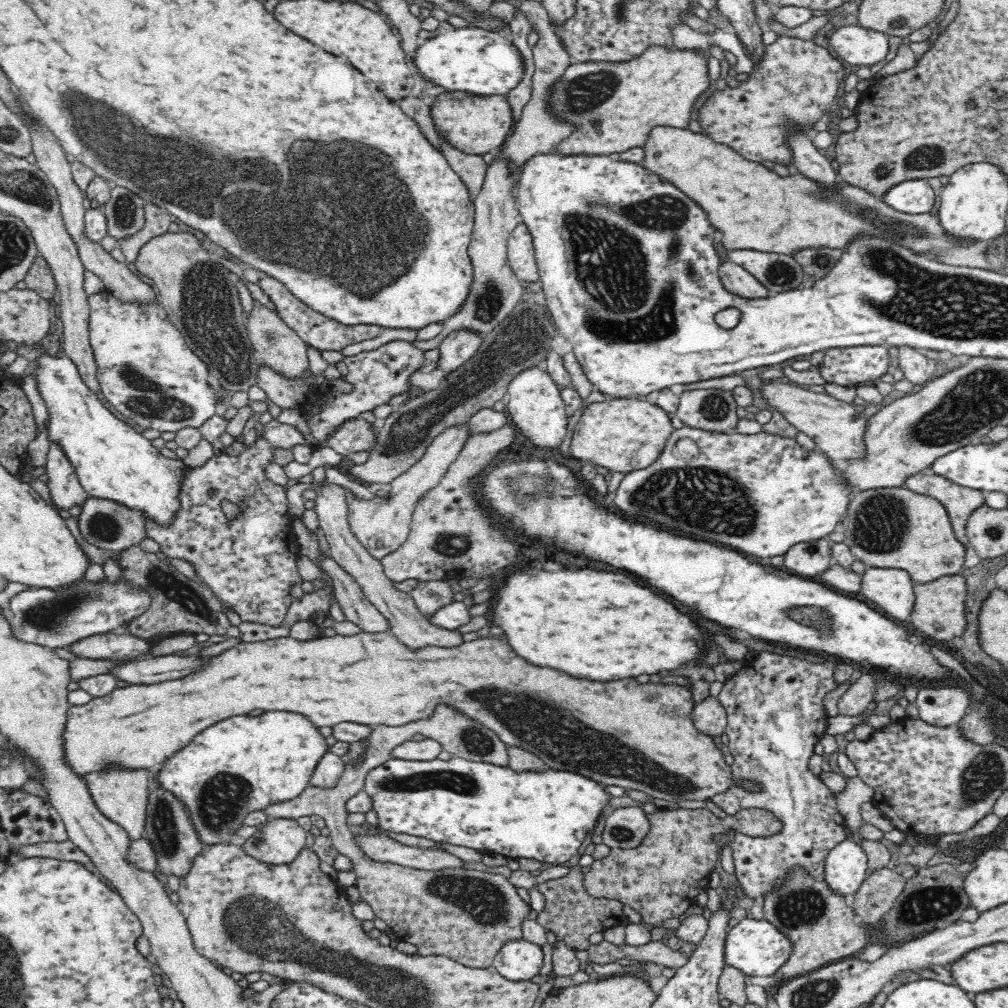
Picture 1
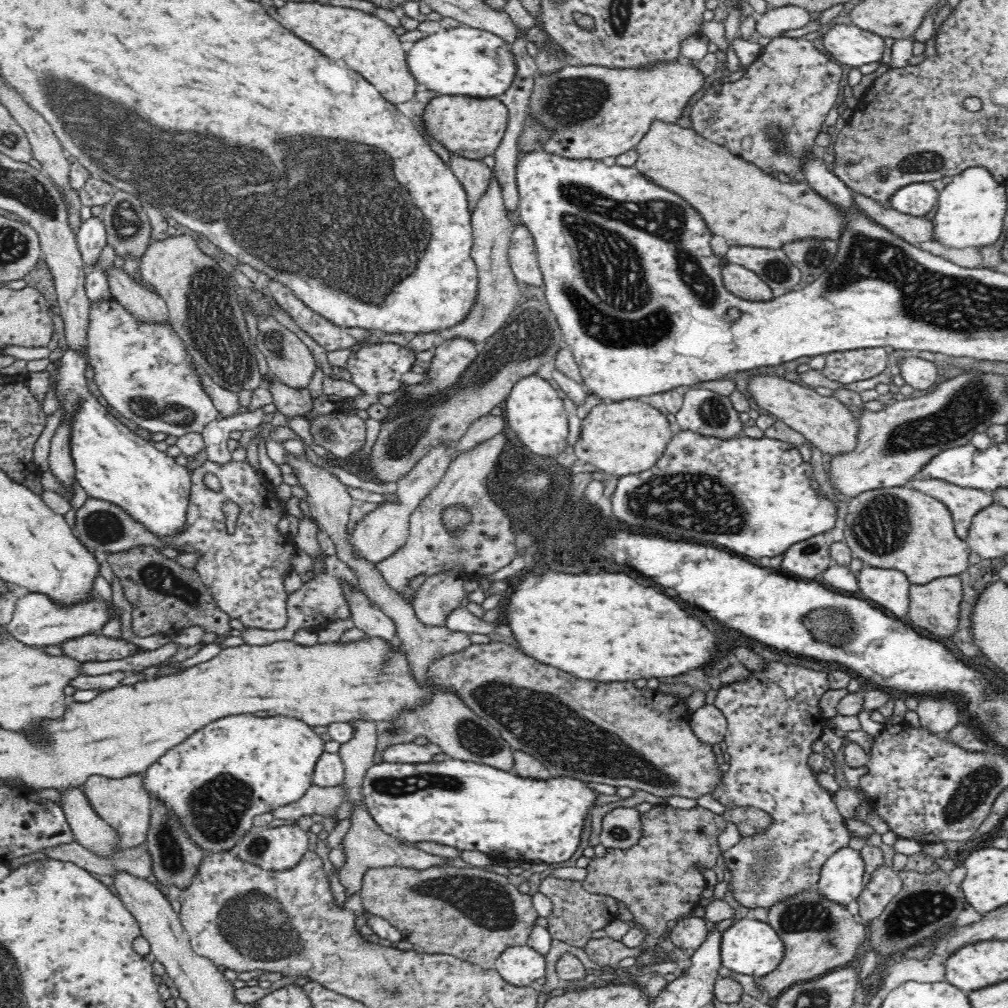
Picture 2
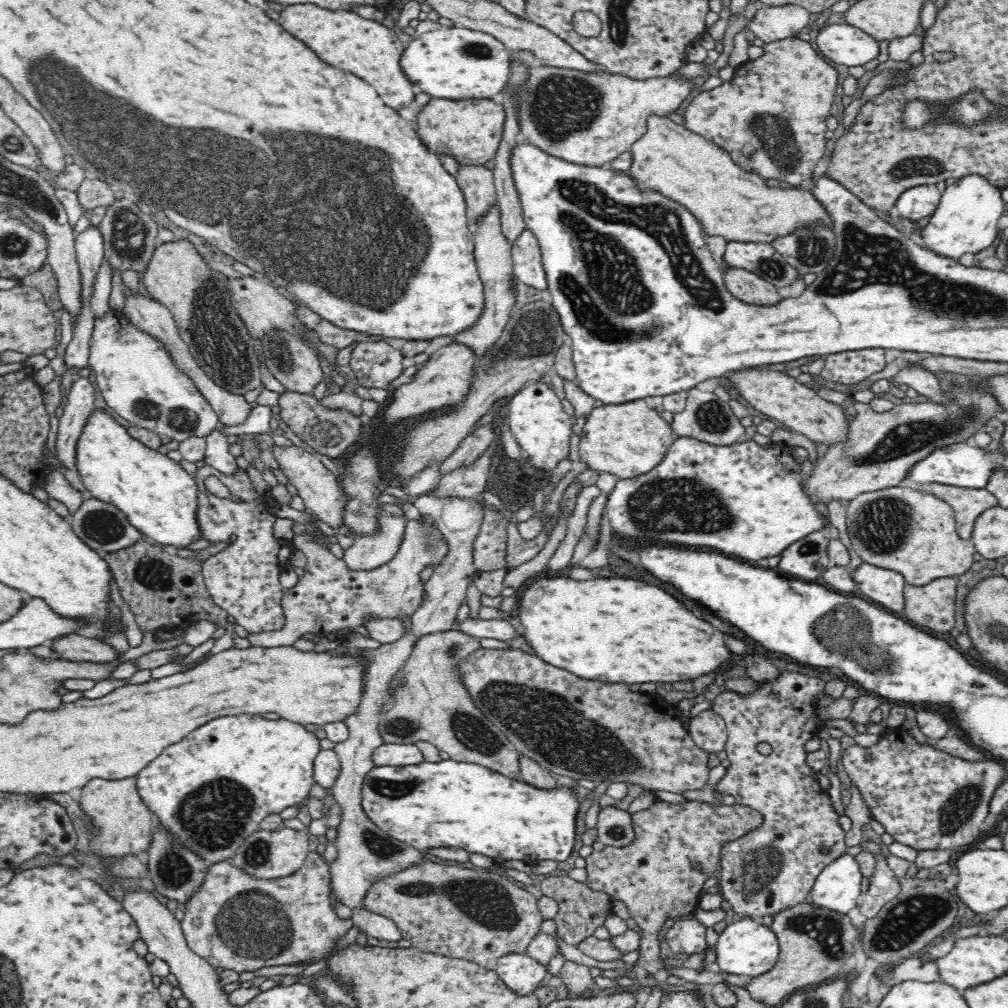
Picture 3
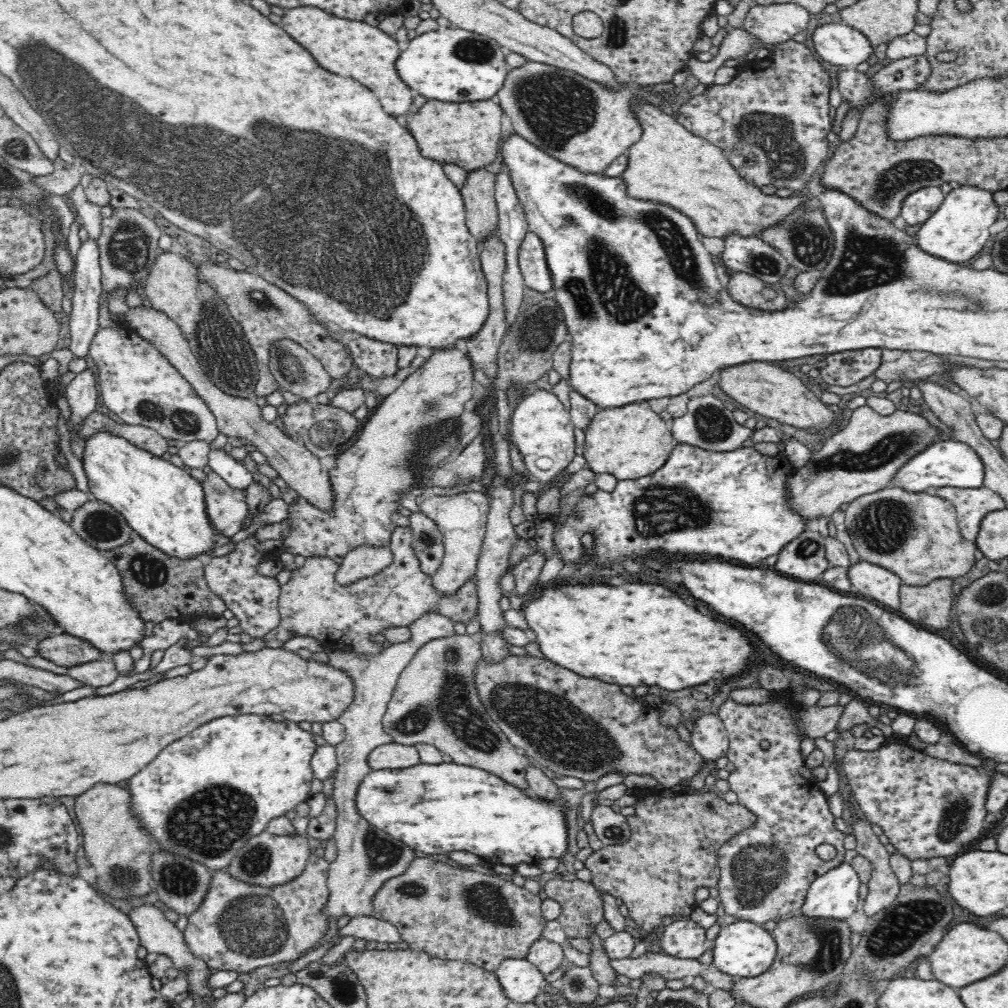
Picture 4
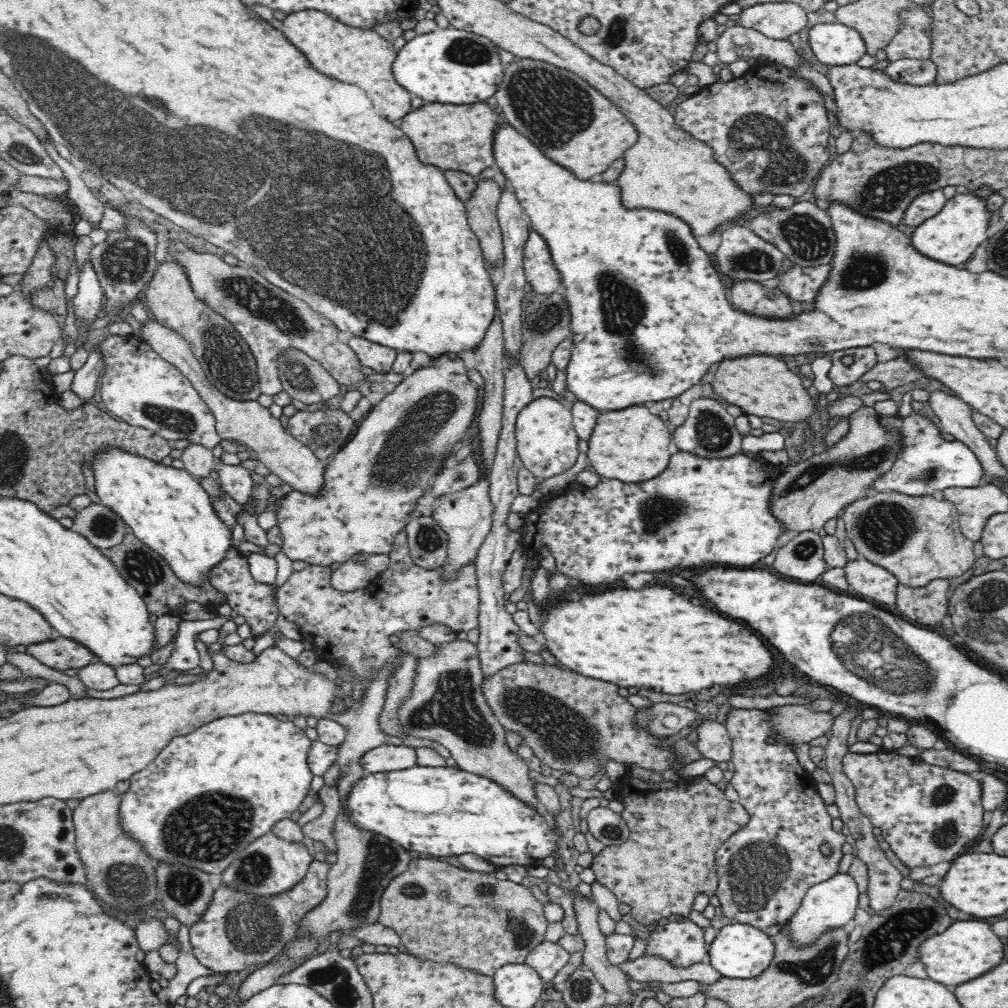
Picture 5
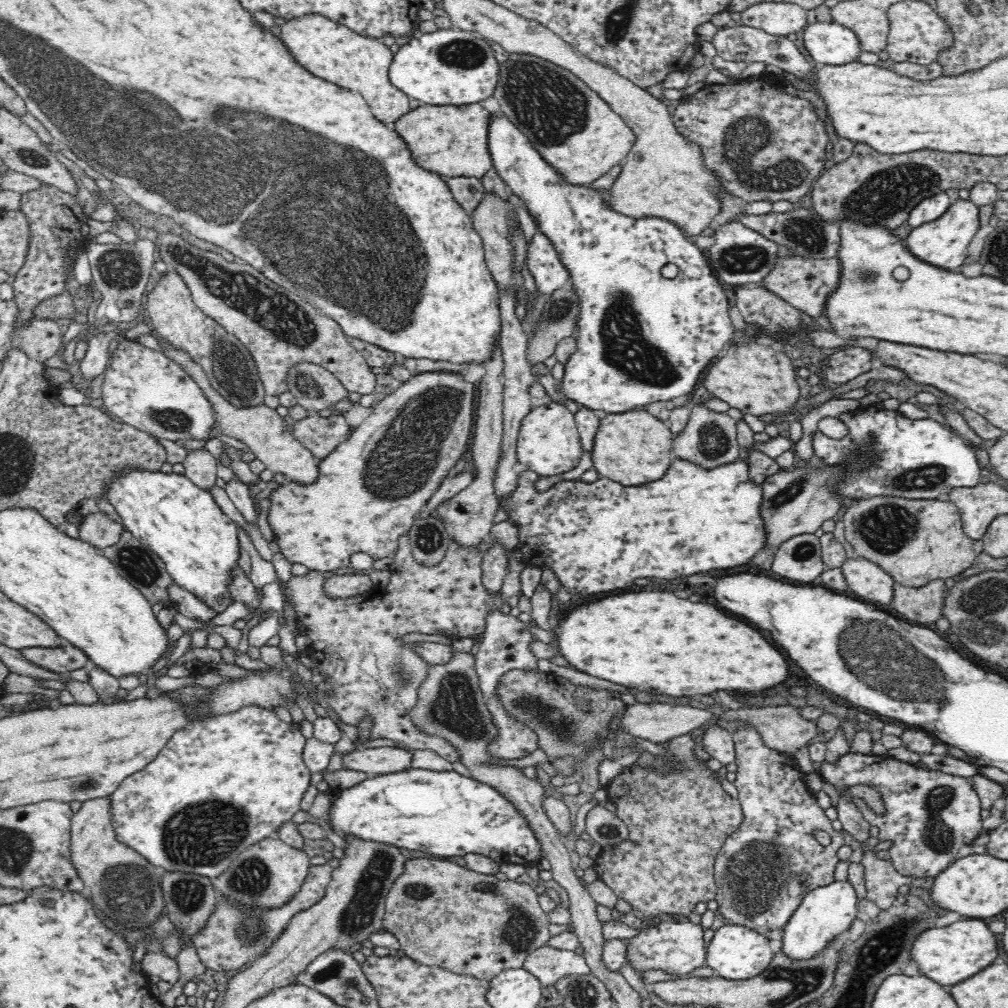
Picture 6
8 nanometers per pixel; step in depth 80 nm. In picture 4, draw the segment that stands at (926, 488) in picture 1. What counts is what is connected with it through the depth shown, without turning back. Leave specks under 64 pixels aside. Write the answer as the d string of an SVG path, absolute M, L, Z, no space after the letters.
M935 487L936 495L954 505L957 512L960 534L968 541L974 541L980 530L980 520L992 510L1005 508L1004 499L988 489L957 489L956 487Z

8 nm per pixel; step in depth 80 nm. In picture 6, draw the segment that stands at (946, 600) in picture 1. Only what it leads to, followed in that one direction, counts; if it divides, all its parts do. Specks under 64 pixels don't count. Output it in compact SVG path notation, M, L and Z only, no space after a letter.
M932 580L922 588L906 588L896 584L894 586L892 610L900 616L928 624L937 622L943 617L943 606L948 589L944 580Z

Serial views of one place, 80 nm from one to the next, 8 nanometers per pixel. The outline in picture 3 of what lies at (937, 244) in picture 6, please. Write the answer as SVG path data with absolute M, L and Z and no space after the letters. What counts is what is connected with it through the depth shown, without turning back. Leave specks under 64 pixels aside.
M968 174L963 178L958 179L958 182L946 187L941 194L939 204L936 210L931 215L930 222L923 228L922 238L928 249L936 254L958 259L966 252L984 252L986 248L992 246L992 242L1000 235L998 229L998 221L1007 212L1007 204L1002 199L1000 189L992 185L988 179L978 174Z

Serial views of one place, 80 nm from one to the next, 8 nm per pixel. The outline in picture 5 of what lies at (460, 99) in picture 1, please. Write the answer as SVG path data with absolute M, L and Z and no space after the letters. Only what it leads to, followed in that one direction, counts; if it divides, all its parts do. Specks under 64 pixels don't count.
M436 102L424 104L422 108L406 114L400 128L414 142L420 162L434 165L442 171L458 170L478 178L482 171L495 164L495 132L502 121L496 110L486 102L461 105Z

